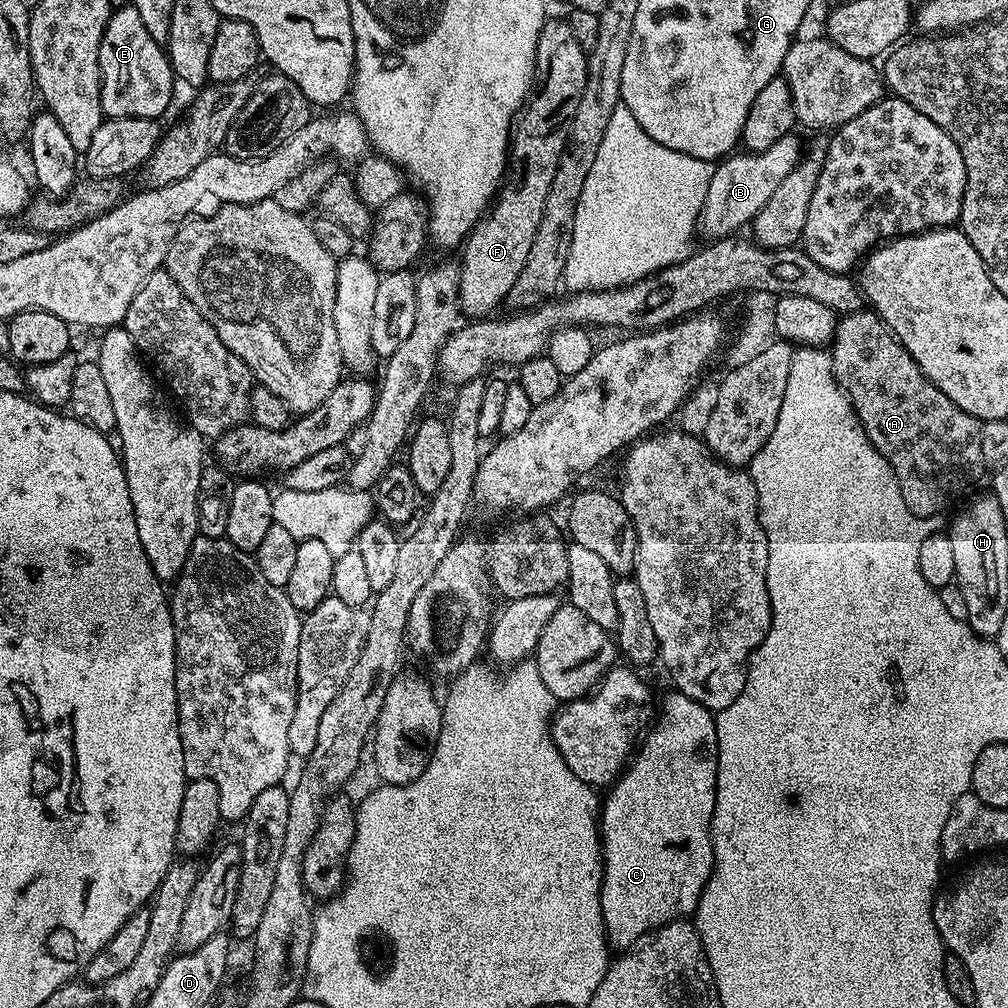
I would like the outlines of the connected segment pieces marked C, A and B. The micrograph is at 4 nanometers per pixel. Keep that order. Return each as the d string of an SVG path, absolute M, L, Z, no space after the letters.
M669 690L656 725L645 740L643 737L639 741L624 771L607 789L608 797L603 797L600 809L600 847L604 857L600 905L604 931L613 949L631 949L641 937L661 924L695 913L714 866L712 819L717 778L718 730L713 709L694 702L694 698L686 694Z
M875 311L841 315L836 321L836 335L830 341L830 351L834 378L847 394L870 442L884 455L886 462L890 462L898 478L898 490L902 490L902 498L912 515L921 518L940 516L943 508L950 507L960 492L966 491L986 471L980 441L981 421L954 406L954 402L922 374L918 362L914 362L908 351L893 338L892 331L880 321Z
M789 134L774 142L769 149L761 152L748 152L744 156L729 155L727 158L721 159L719 163L713 167L712 177L710 178L710 186L706 190L706 202L704 210L700 214L700 224L702 232L708 235L708 238L719 238L722 236L731 236L739 233L740 227L747 225L758 214L758 210L762 210L762 206L766 206L766 202L770 198L770 194L774 194L774 190L782 183L782 178L786 178L786 174L790 174L790 170L794 170L794 166L802 155L802 140L796 137L796 134Z

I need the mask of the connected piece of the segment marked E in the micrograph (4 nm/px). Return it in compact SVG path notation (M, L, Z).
M125 3L125 8L117 7L108 19L106 30L100 43L100 105L105 117L110 120L118 118L146 118L156 120L168 108L172 100L172 84L174 77L168 53L161 41L150 34L150 30L142 23L142 14L132 3Z

